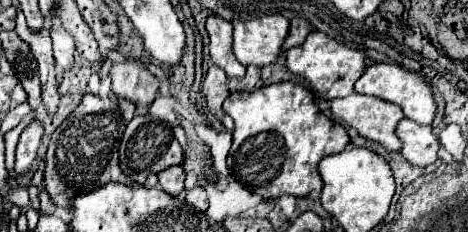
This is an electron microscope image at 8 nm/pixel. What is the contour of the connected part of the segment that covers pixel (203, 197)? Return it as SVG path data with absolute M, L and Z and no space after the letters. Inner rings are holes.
M201 186L191 188L191 190L187 192L187 202L189 202L193 208L205 212L207 206L209 206L209 204L207 204L207 192L205 192L205 188L201 188Z

